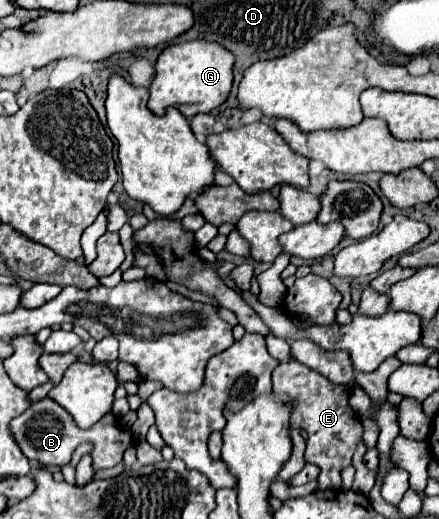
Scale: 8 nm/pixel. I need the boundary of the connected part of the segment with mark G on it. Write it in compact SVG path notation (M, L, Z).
M193 40L187 44L169 46L157 58L155 78L149 86L147 108L153 114L163 116L169 106L177 106L187 120L201 112L209 114L229 98L231 82L231 52L223 52L219 44L203 44L203 40Z

